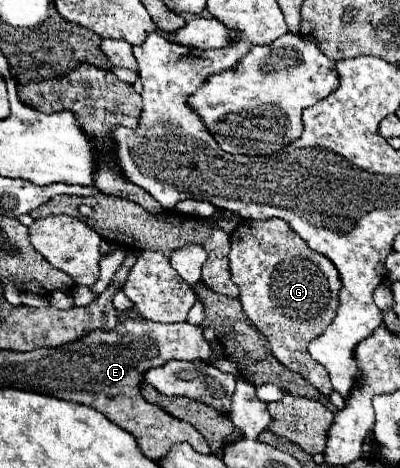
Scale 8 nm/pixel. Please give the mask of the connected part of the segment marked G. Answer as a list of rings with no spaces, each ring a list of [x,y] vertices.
[[[243,219],[231,233],[229,265],[231,265],[231,279],[239,287],[239,301],[243,305],[243,311],[251,319],[251,323],[267,337],[271,353],[291,371],[301,373],[313,387],[321,389],[321,393],[331,395],[333,387],[329,381],[329,373],[321,363],[313,361],[313,357],[307,351],[307,345],[313,337],[321,335],[329,327],[329,323],[337,313],[341,281],[333,263],[325,255],[319,255],[313,249],[309,249],[307,243],[283,219],[267,219],[267,221]]]

